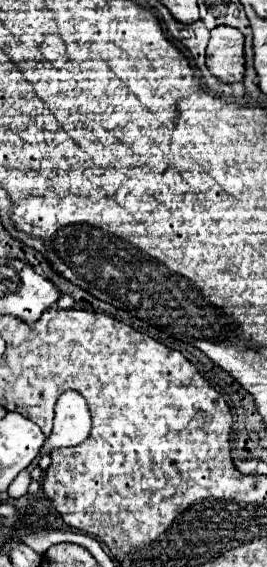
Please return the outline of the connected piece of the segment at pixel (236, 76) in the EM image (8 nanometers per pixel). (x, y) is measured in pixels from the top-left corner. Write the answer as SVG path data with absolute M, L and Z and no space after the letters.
M219 26L211 30L211 40L207 46L207 68L225 84L243 80L243 34L237 28Z

